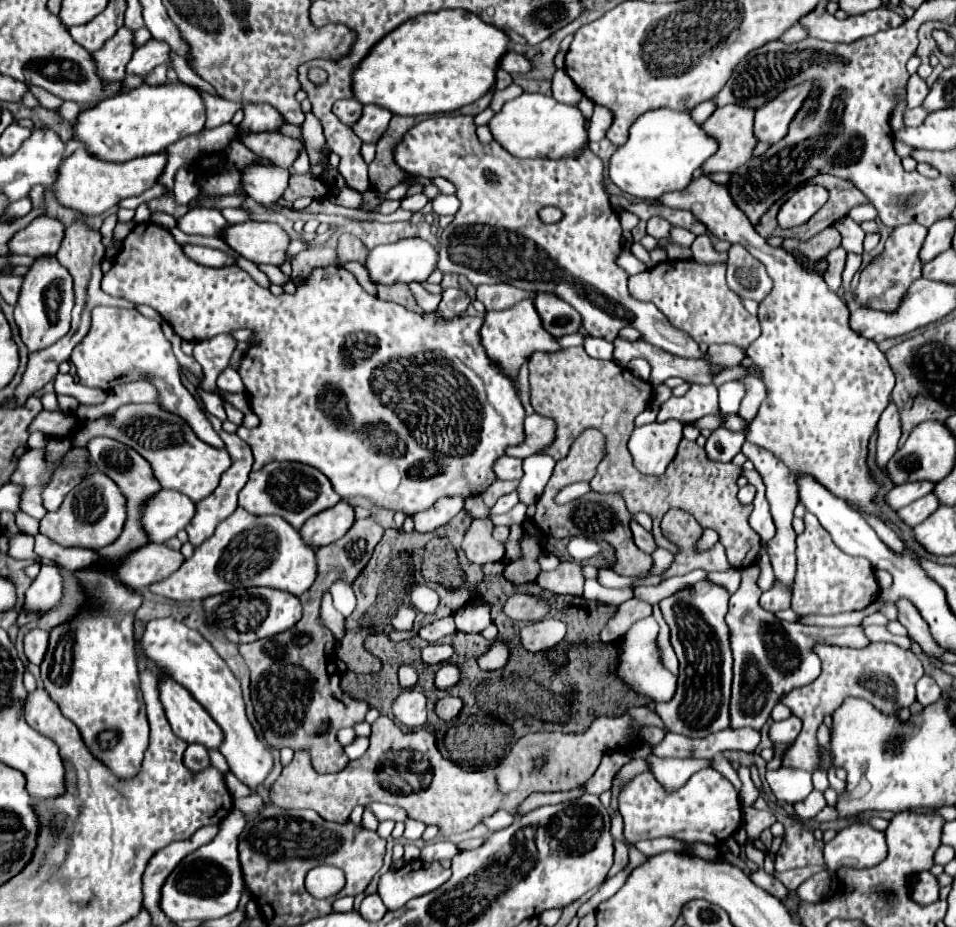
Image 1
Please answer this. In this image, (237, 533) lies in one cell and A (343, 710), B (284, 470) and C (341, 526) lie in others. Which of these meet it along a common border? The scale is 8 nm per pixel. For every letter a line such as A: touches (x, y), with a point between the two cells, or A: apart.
A: touches (316, 575)
B: touches (269, 514)
C: touches (304, 540)

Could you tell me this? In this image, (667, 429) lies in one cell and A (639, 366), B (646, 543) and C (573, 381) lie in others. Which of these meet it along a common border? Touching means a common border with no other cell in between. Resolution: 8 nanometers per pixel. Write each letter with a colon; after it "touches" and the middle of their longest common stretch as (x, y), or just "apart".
A: apart
B: apart
C: touches (638, 469)

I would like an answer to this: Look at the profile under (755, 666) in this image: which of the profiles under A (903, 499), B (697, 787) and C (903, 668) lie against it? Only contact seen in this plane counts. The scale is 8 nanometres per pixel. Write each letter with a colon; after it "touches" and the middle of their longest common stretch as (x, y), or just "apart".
A: apart
B: apart
C: touches (821, 662)

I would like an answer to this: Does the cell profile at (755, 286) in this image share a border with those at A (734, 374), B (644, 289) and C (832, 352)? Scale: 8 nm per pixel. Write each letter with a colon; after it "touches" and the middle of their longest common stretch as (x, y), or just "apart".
A: apart
B: touches (729, 286)
C: touches (770, 291)

